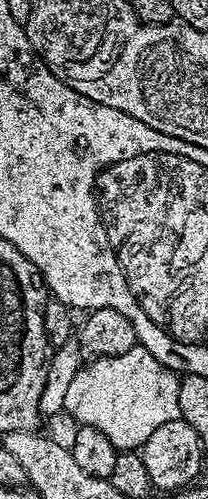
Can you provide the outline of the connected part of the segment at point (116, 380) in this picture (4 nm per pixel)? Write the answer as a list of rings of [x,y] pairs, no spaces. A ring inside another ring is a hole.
[[[135,347],[132,351],[102,355],[89,365],[83,364],[78,370],[72,383],[68,386],[68,393],[64,395],[65,412],[71,413],[78,420],[79,426],[87,425],[104,435],[114,444],[119,451],[134,451],[142,446],[160,427],[169,421],[177,421],[180,418],[180,403],[178,402],[179,374],[167,367],[162,360],[149,349]]]

